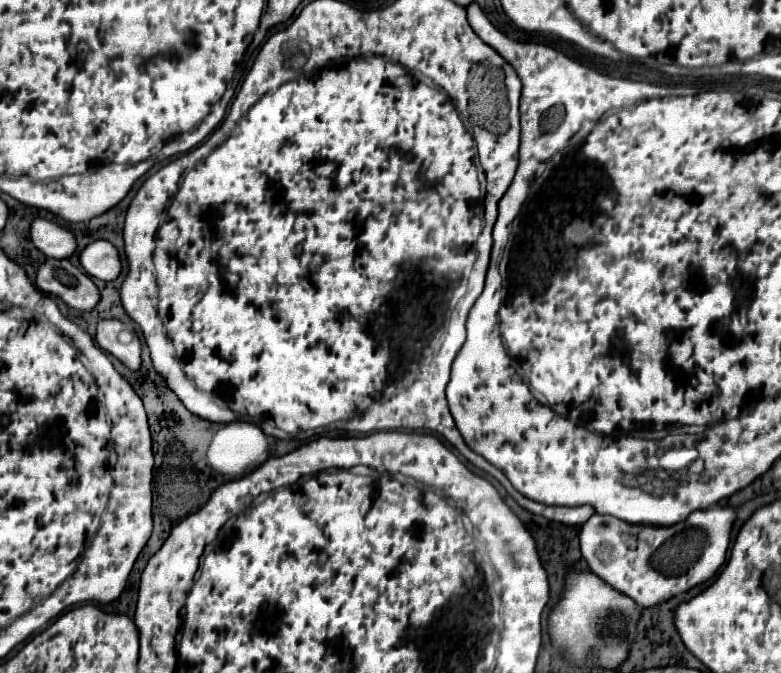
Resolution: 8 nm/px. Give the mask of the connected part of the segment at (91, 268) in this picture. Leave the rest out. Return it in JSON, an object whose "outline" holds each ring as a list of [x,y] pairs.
{"outline":[[[97,239],[93,243],[89,243],[81,255],[79,261],[83,265],[83,269],[101,281],[115,281],[121,273],[121,261],[119,261],[119,253],[117,249],[105,241],[105,239]]]}

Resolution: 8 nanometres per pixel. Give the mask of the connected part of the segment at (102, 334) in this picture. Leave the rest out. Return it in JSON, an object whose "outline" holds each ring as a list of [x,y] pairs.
{"outline":[[[101,319],[97,323],[97,345],[137,371],[141,365],[141,341],[131,323],[119,319]]]}

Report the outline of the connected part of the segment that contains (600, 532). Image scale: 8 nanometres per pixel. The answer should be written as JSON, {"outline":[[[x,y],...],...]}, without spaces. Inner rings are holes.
{"outline":[[[727,505],[695,511],[687,517],[687,523],[677,523],[671,527],[629,525],[611,515],[593,515],[581,527],[581,555],[589,569],[613,589],[631,597],[641,607],[653,607],[715,575],[727,555],[733,521],[735,511]],[[601,543],[613,547],[613,559],[605,563],[597,557]]]}

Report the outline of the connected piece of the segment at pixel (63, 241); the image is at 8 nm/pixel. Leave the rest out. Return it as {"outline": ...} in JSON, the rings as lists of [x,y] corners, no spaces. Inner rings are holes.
{"outline":[[[43,217],[33,219],[29,231],[31,231],[33,245],[45,257],[63,259],[63,257],[69,257],[77,247],[73,233],[69,233],[67,229],[55,225],[55,223],[43,223]]]}

